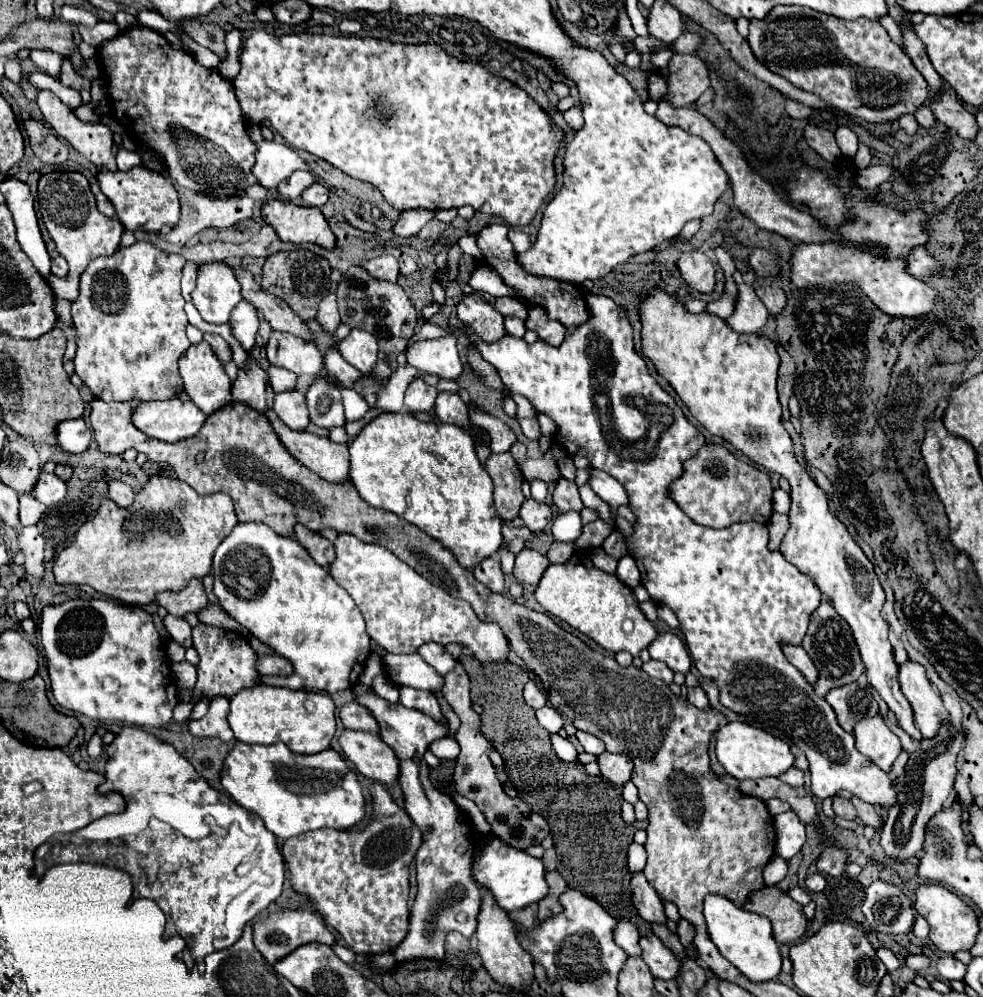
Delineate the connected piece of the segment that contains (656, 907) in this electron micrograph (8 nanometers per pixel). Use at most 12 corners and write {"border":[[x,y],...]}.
{"border":[[633,874],[631,890],[647,922],[667,924],[663,900],[643,874]]}

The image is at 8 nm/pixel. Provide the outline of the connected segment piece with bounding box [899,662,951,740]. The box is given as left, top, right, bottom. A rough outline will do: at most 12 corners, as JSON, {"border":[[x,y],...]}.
{"border":[[917,662],[899,668],[899,684],[923,740],[933,738],[949,712]]}

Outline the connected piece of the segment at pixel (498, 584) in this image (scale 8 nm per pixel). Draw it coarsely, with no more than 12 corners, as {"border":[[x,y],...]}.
{"border":[[495,558],[475,566],[475,578],[503,592],[503,572]]}

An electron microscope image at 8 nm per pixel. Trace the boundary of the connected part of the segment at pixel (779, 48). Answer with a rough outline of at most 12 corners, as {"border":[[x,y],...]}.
{"border":[[801,6],[751,20],[757,60],[871,124],[925,78],[877,20]]}

